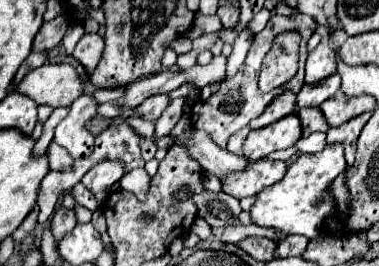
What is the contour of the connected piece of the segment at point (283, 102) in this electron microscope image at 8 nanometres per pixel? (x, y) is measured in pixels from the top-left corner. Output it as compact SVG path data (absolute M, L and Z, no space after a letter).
M282 90L282 94L278 94L274 98L274 102L270 102L270 106L250 122L250 128L262 128L268 126L272 122L276 122L278 118L292 114L294 112L294 102L296 102L296 94L290 94L290 90Z

